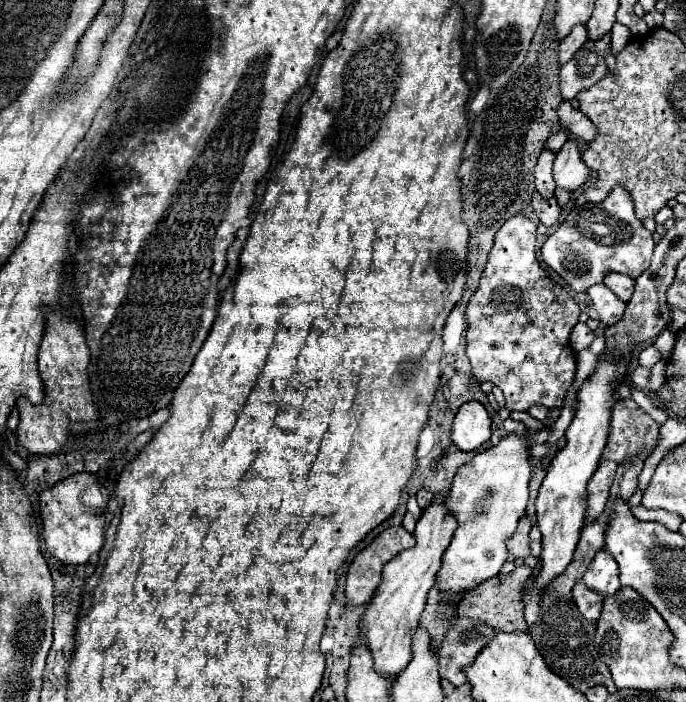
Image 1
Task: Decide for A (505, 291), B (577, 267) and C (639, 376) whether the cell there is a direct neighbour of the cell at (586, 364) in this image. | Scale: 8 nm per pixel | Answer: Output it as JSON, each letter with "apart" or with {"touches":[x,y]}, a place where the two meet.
{"A":{"touches":[576,369]},"B":"apart","C":"apart"}

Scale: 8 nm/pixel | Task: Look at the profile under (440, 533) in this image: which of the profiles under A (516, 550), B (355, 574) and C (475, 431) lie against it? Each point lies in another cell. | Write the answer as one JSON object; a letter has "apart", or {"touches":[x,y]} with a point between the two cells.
{"A":"apart","B":{"touches":[386,563]},"C":"apart"}

